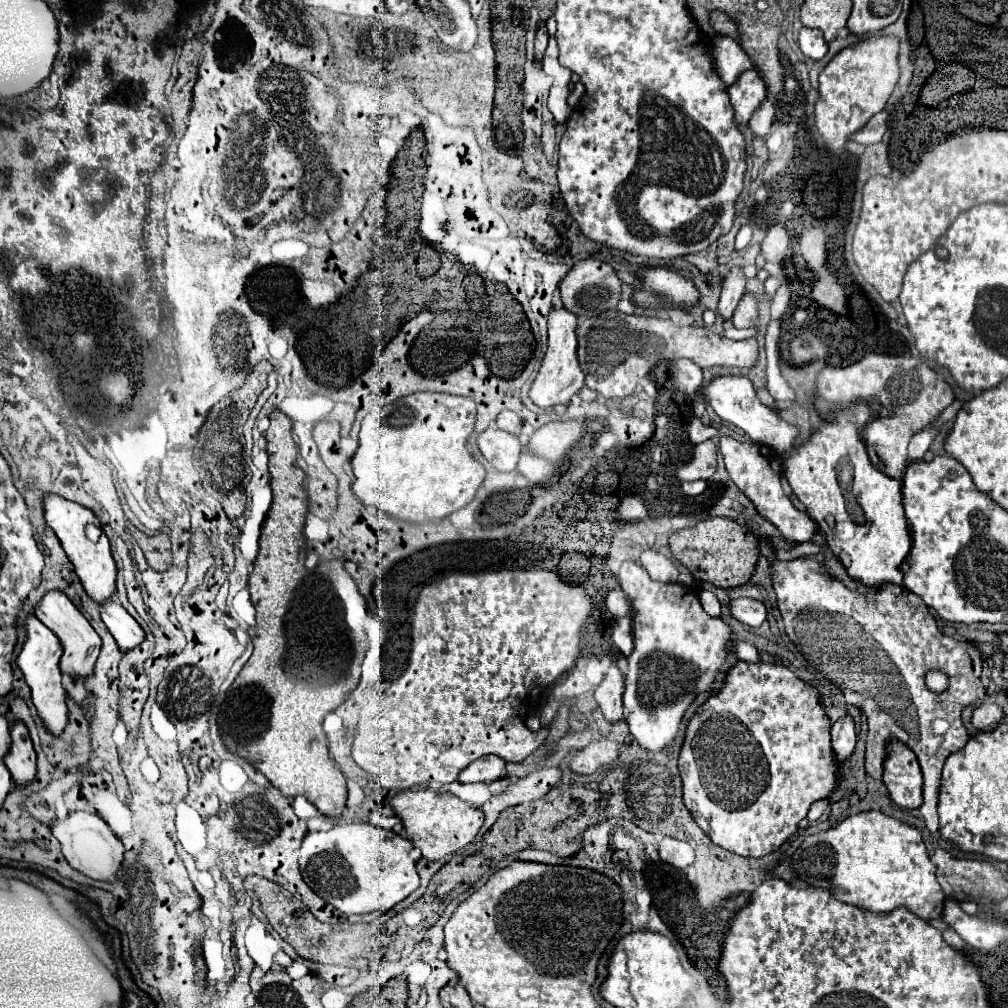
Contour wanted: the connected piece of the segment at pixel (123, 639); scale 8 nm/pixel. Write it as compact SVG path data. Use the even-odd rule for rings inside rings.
M112 596L100 604L100 618L106 624L112 638L122 648L122 652L126 652L128 648L134 648L136 644L140 644L144 640L144 630L124 610L124 606L118 602L116 596Z

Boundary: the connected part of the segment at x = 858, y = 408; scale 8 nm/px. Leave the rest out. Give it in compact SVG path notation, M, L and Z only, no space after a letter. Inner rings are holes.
M860 402L846 408L846 412L834 414L834 420L820 426L820 430L816 430L806 444L796 448L792 456L784 456L784 474L794 494L806 506L808 516L824 532L828 548L844 564L850 578L878 590L888 582L898 586L904 584L904 572L900 566L912 548L912 536L902 508L900 480L888 478L872 466L860 438L862 424L870 418L872 410ZM844 468L850 470L848 482L840 476ZM828 516L834 520L850 520L854 524L850 540L840 540L836 536L834 526L826 522Z

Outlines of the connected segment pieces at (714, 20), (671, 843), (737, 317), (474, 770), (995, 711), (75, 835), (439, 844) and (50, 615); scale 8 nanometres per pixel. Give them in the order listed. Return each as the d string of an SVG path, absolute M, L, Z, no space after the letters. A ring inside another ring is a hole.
M710 12L710 26L718 32L718 34L726 34L726 36L732 36L734 40L738 40L738 30L736 30L736 24L724 14L724 12Z
M664 838L658 844L658 854L664 862L672 864L674 868L684 868L688 864L692 864L692 846L684 840L676 840L676 838Z
M746 294L736 312L734 312L734 318L732 318L734 326L736 328L754 328L756 322L758 322L758 312L756 312L756 298L752 298L750 294Z
M484 756L476 762L472 762L468 768L464 768L464 772L460 772L460 782L468 784L468 782L484 782L490 784L494 780L500 780L506 776L506 762L500 760L500 756Z
M986 702L986 704L980 704L974 710L974 714L972 714L972 726L976 730L986 730L986 728L994 726L996 722L1000 722L1000 718L1002 718L1002 708L998 704Z
M72 812L66 818L56 820L50 826L50 830L62 844L62 854L72 868L76 868L78 872L82 872L94 880L112 882L116 878L116 872L122 862L124 846L100 816L90 814L90 812Z
M404 790L398 792L390 806L402 818L408 840L422 850L422 856L428 860L442 860L448 854L470 844L484 822L484 814L478 808L468 806L464 800L456 798L450 792L434 792L434 790Z
M50 590L42 596L42 600L38 602L34 616L48 626L60 640L64 654L60 658L60 668L64 674L70 676L88 676L94 670L94 662L98 658L100 652L100 636L94 632L94 628L88 624L88 620L80 614L80 610L76 610L76 606L68 600L68 596L60 590Z

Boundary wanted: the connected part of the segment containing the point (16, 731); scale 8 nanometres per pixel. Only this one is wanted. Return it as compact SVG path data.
M16 720L10 728L12 746L4 756L4 764L12 774L14 784L24 786L34 780L36 776L36 752L32 748L32 740L24 722Z

